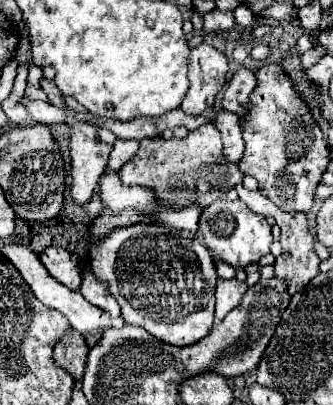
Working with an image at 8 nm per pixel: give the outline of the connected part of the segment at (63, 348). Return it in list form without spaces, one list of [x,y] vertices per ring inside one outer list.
[[[74,330],[72,334],[66,334],[54,348],[54,362],[64,368],[74,382],[82,382],[84,368],[86,368],[86,354],[88,354],[86,340]]]

